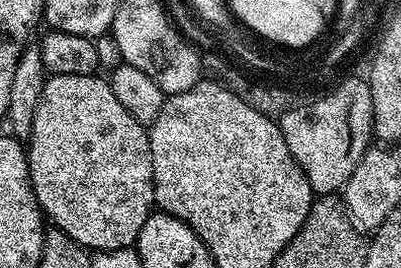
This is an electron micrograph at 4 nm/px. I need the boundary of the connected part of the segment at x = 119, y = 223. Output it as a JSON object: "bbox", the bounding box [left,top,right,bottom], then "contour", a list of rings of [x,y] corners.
{"bbox":[26,74,154,252],"contour":[[[60,74],[50,76],[45,81],[43,92],[40,94],[39,104],[35,108],[35,117],[32,119],[31,134],[26,148],[26,161],[30,171],[30,185],[34,191],[34,197],[42,215],[47,221],[54,223],[53,227],[72,238],[81,248],[93,250],[94,252],[115,252],[121,248],[134,248],[138,243],[140,230],[144,230],[144,222],[152,215],[154,203],[154,171],[152,170],[152,146],[150,145],[150,133],[147,125],[136,122],[124,106],[112,94],[109,83],[105,79],[101,80],[101,75],[91,74],[81,76],[80,74]]]}

